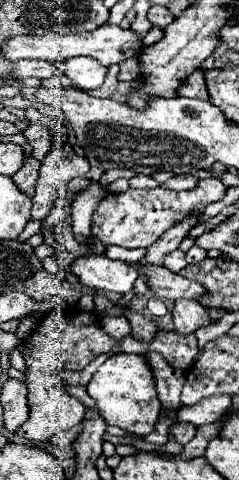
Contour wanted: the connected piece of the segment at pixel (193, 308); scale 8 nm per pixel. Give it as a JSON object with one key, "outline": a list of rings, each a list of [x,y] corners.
{"outline":[[[179,300],[175,302],[175,308],[173,308],[173,322],[177,332],[189,334],[189,332],[195,332],[199,326],[205,326],[209,318],[207,318],[207,310],[199,302]]]}

